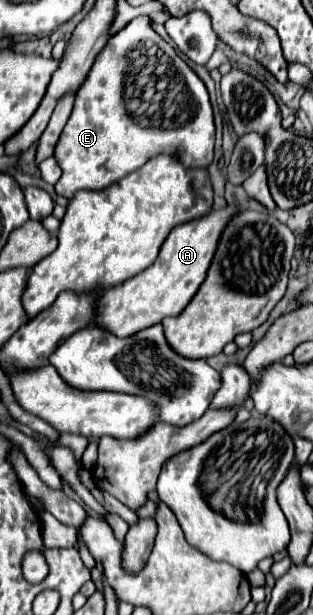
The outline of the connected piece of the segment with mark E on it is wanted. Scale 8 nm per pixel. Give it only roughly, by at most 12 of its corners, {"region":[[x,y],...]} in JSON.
{"region":[[138,16],[54,148],[56,192],[214,160],[204,82]]}

